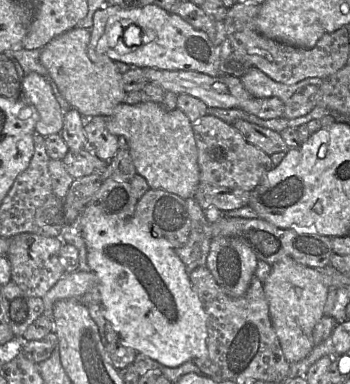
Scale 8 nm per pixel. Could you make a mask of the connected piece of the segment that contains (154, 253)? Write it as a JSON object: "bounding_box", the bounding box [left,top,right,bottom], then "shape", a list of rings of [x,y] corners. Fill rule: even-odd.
{"bounding_box":[80,204,207,368],"shape":[[[89,204],[80,215],[80,229],[87,247],[87,263],[90,270],[97,278],[97,302],[102,307],[103,316],[107,322],[112,325],[114,330],[119,334],[120,341],[124,346],[131,347],[136,353],[143,354],[160,365],[169,368],[178,367],[186,362],[193,361],[207,355],[207,316],[203,305],[193,289],[190,278],[186,272],[185,265],[177,256],[174,247],[165,238],[155,234],[152,230],[140,223],[136,218],[126,220],[117,220],[108,217],[97,206]]]}

